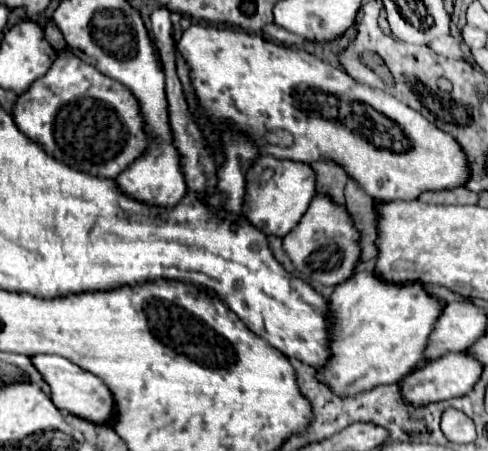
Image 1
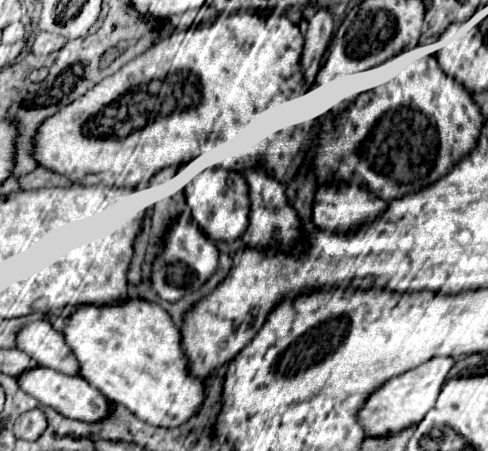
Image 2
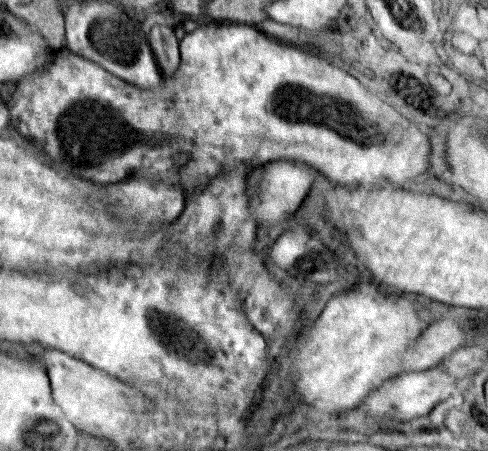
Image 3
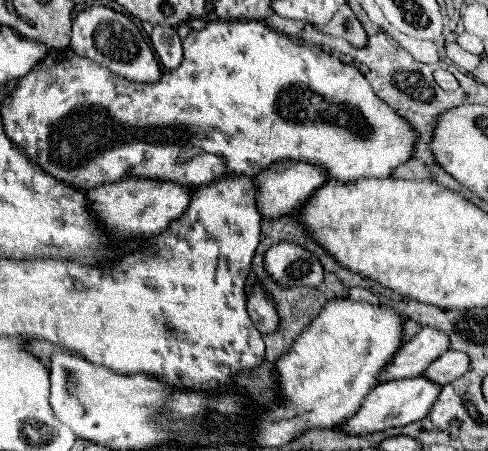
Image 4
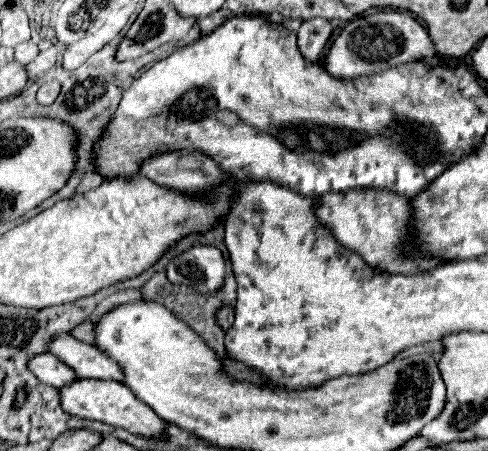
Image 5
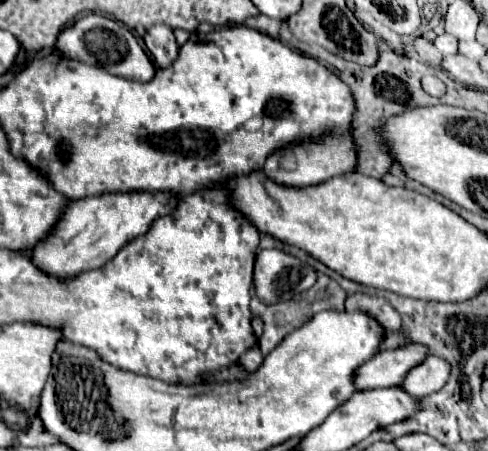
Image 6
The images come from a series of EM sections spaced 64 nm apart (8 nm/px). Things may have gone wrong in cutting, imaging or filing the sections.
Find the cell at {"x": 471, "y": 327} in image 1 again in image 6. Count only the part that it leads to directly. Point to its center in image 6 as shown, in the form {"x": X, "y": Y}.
{"x": 389, "y": 369}

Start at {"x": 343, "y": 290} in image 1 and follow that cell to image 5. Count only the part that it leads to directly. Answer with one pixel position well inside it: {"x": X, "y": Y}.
{"x": 349, "y": 418}

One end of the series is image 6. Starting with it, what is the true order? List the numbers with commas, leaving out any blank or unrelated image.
6, 5, 4, 3, 2, 1

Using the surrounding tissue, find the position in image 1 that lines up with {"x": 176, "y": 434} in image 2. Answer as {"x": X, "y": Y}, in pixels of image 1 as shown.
{"x": 331, "y": 410}

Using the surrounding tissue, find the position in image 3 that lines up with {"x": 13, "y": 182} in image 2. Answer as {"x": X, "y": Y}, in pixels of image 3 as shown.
{"x": 467, "y": 193}

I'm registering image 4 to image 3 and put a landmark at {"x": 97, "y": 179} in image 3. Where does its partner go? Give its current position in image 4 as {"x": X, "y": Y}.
{"x": 93, "y": 179}

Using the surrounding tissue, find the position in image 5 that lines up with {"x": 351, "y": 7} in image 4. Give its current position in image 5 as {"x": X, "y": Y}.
{"x": 147, "y": 10}

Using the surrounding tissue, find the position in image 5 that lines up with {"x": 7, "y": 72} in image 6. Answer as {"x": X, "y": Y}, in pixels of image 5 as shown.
{"x": 487, "y": 77}

